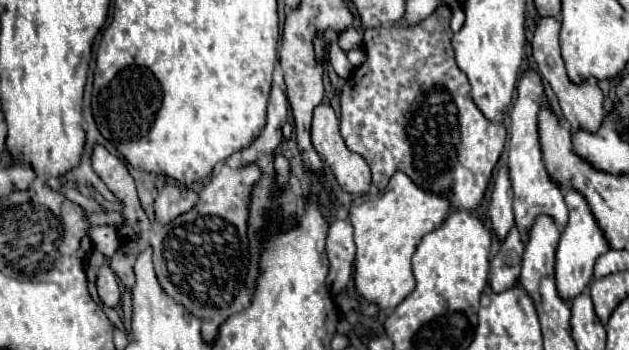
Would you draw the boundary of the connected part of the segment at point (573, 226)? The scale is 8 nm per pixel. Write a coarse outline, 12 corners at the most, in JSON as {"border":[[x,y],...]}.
{"border":[[573,189],[557,247],[557,291],[573,301],[609,243]]}

